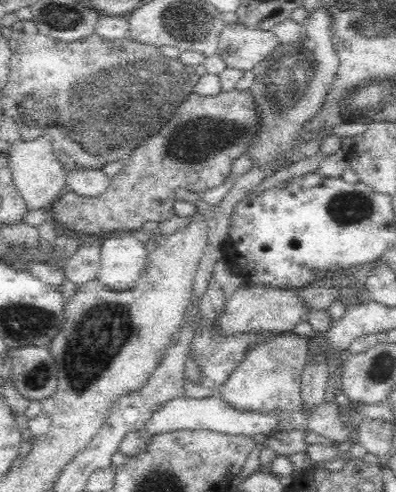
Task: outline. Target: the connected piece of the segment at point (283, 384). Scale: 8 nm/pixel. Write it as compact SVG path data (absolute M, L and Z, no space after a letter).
M295 332L270 336L264 343L253 347L246 354L227 382L217 389L217 394L226 403L248 411L280 409L276 430L308 430L342 444L348 440L353 429L351 409L343 412L340 405L330 399L310 410L305 410L301 406L300 386L302 386L303 368L307 366L306 346L308 346L308 338Z

